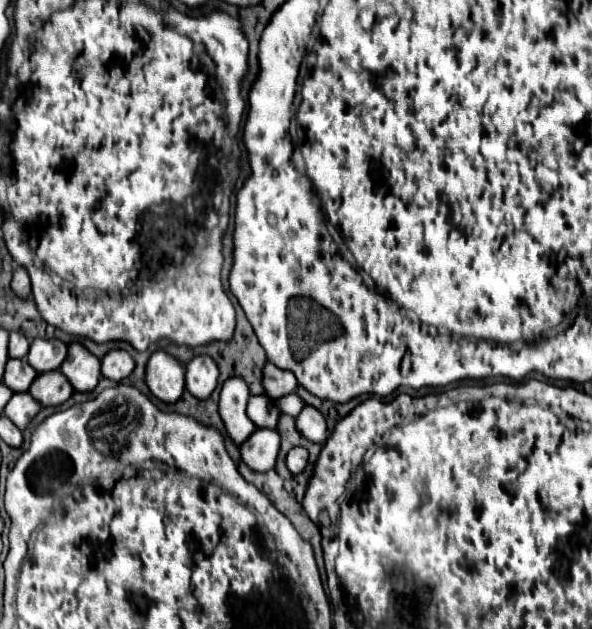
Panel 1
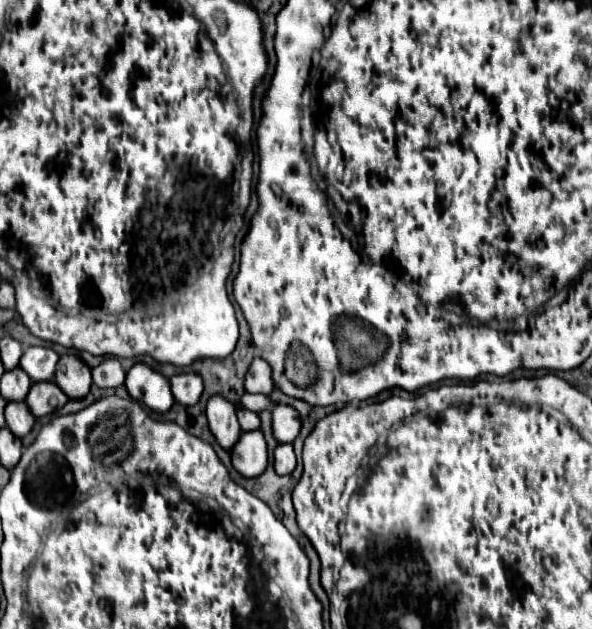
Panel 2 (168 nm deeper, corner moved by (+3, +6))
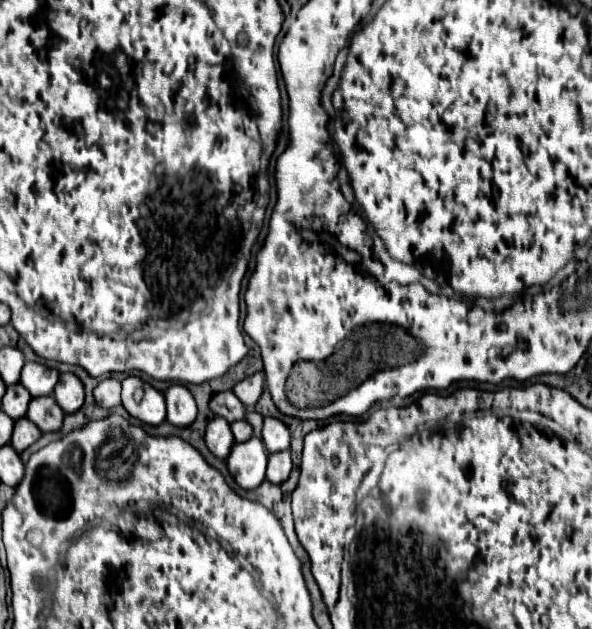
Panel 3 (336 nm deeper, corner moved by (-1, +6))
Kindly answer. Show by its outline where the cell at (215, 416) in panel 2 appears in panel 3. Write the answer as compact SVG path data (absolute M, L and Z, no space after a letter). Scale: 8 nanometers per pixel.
M215 417L215 419L207 425L205 443L207 443L209 451L211 451L213 455L217 455L219 459L227 459L227 457L229 457L235 439L233 439L233 435L231 435L231 425L229 425L229 421L225 421L225 417Z

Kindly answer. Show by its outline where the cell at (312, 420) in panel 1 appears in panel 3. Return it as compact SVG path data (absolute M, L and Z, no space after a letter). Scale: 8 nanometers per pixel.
M265 417L263 443L265 443L269 453L277 453L277 451L289 449L289 445L291 445L291 431L289 431L289 427L281 419Z

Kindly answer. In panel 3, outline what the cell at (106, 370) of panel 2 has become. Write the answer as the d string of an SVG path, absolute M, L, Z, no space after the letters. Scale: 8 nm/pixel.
M103 379L97 387L95 387L95 399L103 405L103 407L115 407L121 403L121 381L117 379Z

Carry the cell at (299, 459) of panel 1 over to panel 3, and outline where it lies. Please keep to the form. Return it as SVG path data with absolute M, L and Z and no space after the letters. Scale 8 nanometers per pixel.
M279 451L279 453L271 453L269 455L269 465L267 465L267 479L271 483L283 483L289 473L291 473L291 451Z

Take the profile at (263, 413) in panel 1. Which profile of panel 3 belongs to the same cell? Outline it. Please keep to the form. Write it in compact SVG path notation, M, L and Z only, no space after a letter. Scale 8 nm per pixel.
M235 421L231 423L231 431L235 441L247 441L253 435L253 427L247 421Z

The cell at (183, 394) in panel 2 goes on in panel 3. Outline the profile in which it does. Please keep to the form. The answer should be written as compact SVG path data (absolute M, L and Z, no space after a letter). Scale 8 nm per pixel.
M171 385L165 391L165 403L167 403L167 421L179 427L187 427L197 417L197 403L193 393L183 385Z

